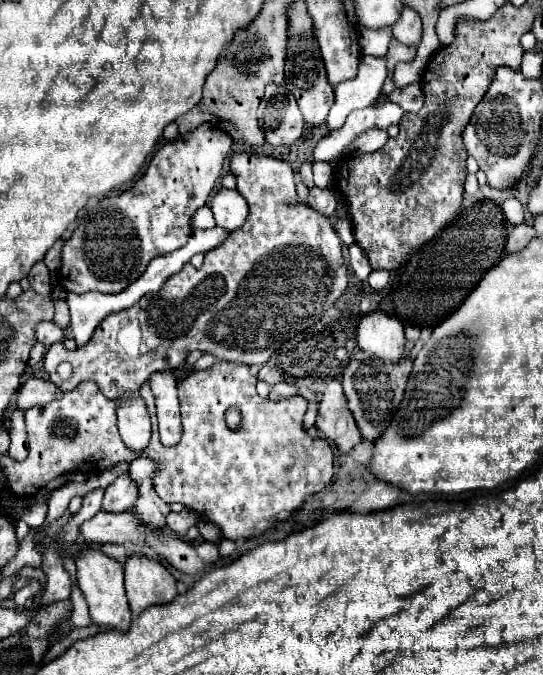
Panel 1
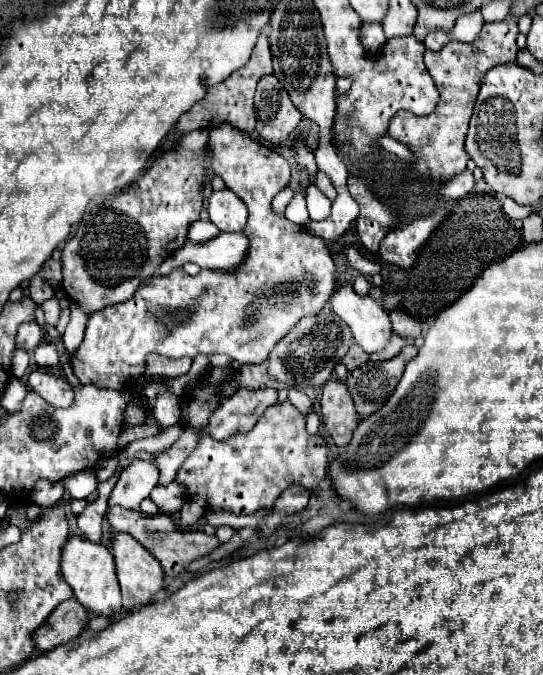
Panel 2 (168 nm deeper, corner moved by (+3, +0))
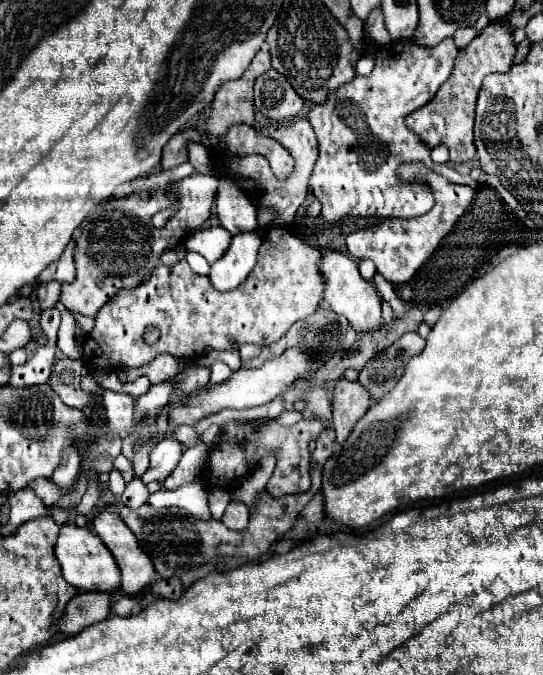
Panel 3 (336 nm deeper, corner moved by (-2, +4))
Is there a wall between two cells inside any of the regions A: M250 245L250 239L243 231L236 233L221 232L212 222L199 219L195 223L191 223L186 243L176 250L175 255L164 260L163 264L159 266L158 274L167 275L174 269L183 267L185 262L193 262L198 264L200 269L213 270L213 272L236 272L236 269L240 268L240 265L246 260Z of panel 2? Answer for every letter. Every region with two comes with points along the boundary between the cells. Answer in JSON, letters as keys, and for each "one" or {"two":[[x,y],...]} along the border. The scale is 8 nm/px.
{"A":{"two":[[221,233],[218,233],[204,243],[187,241]]}}

